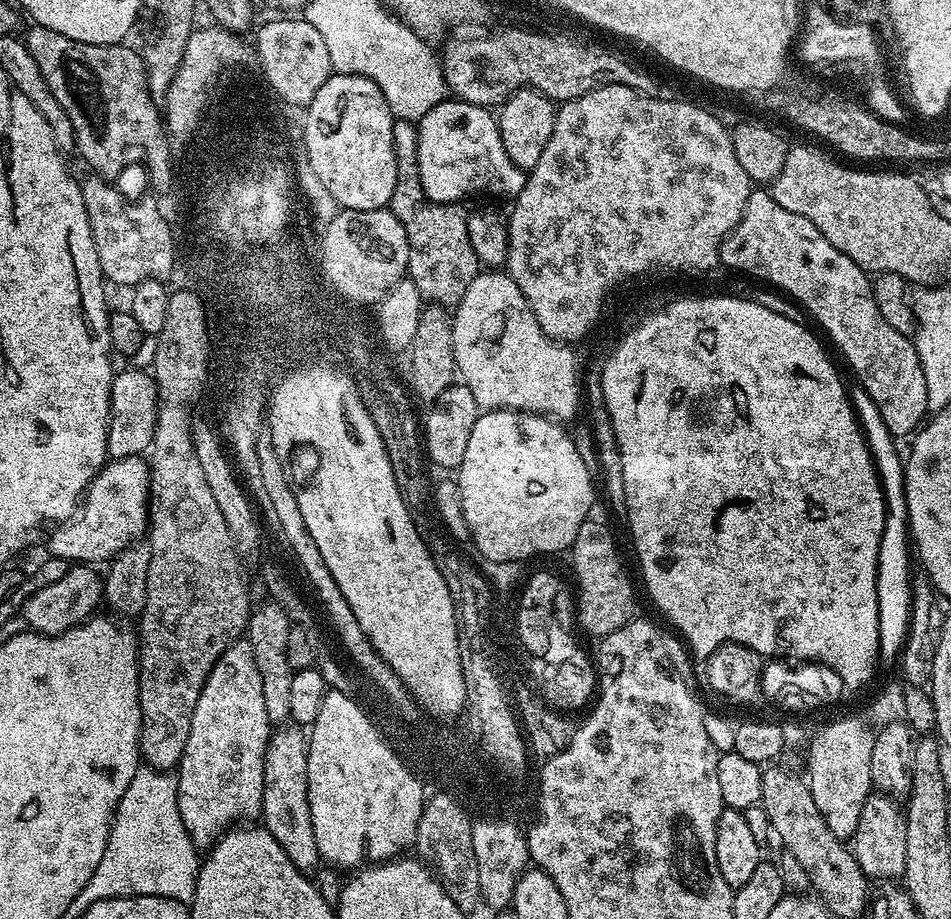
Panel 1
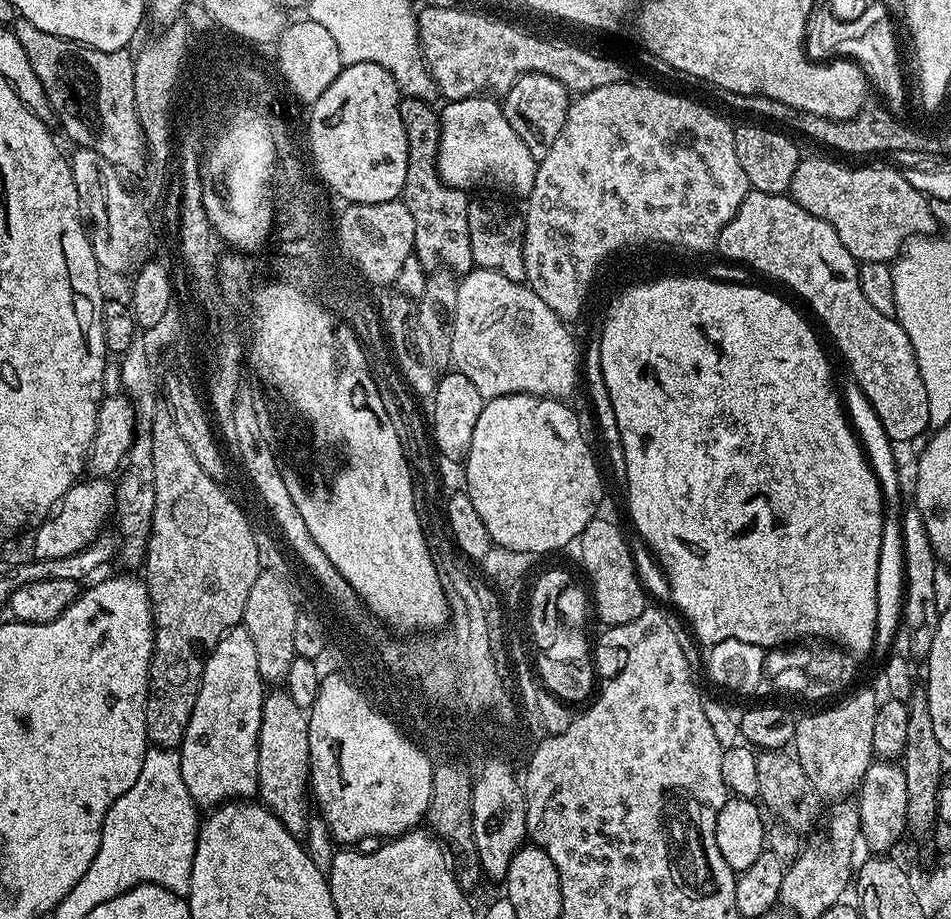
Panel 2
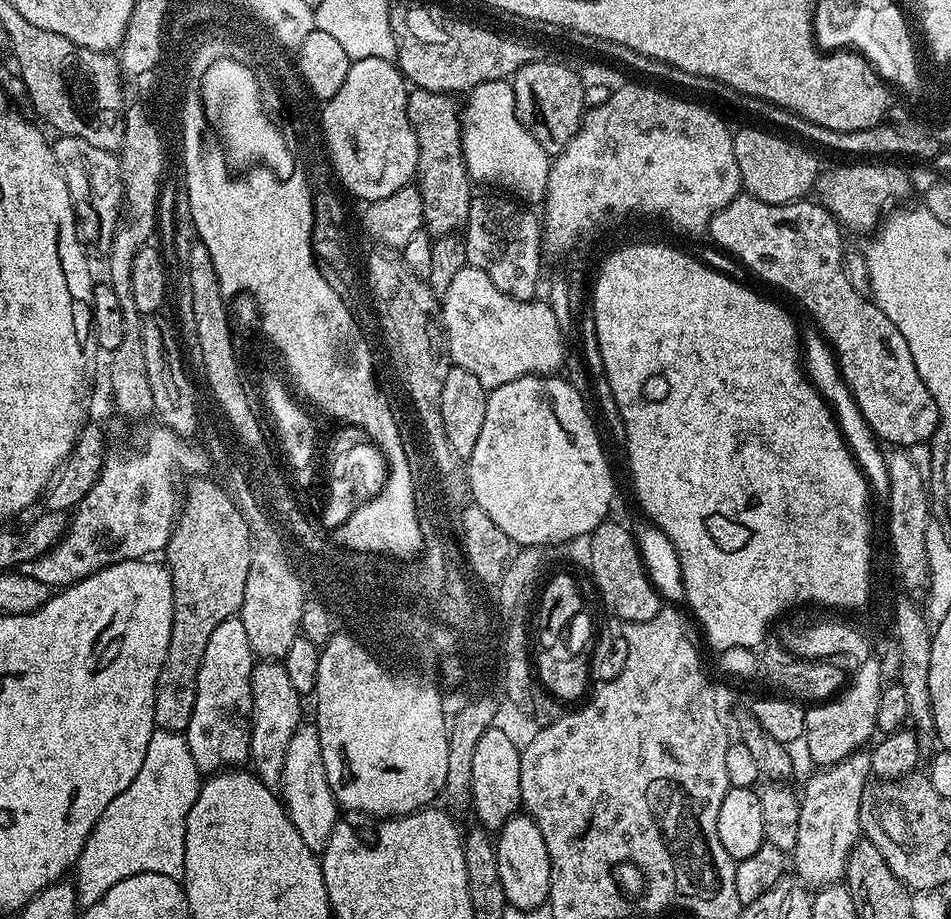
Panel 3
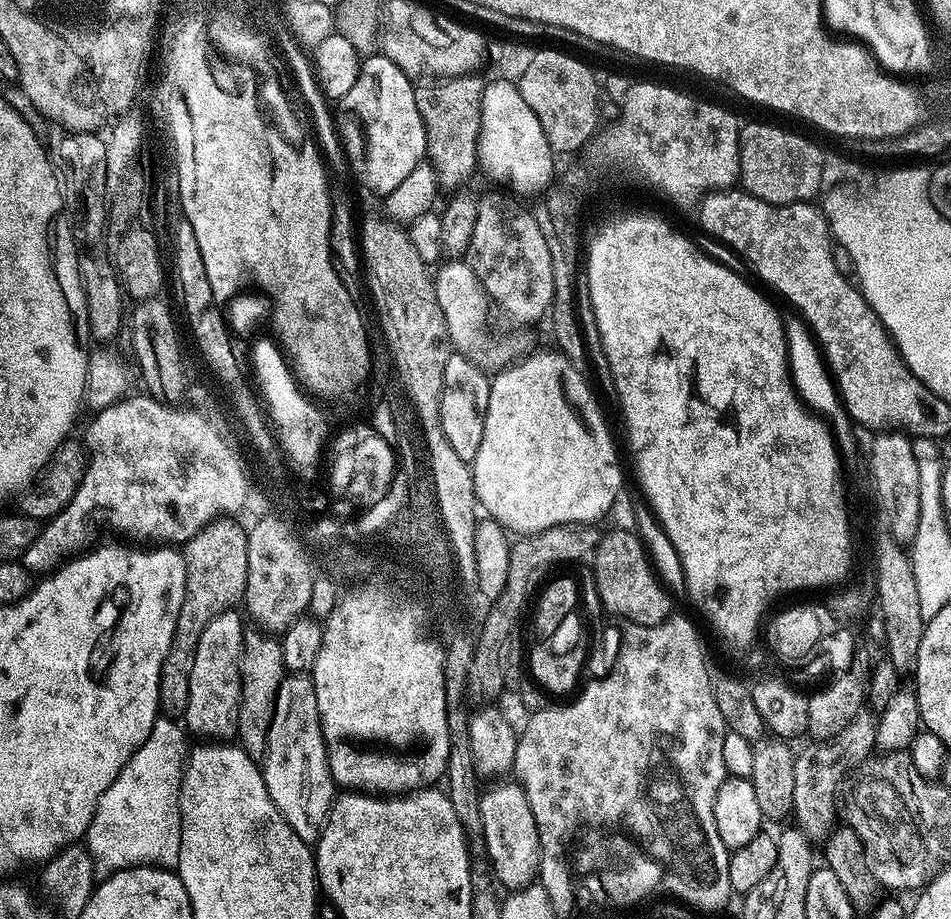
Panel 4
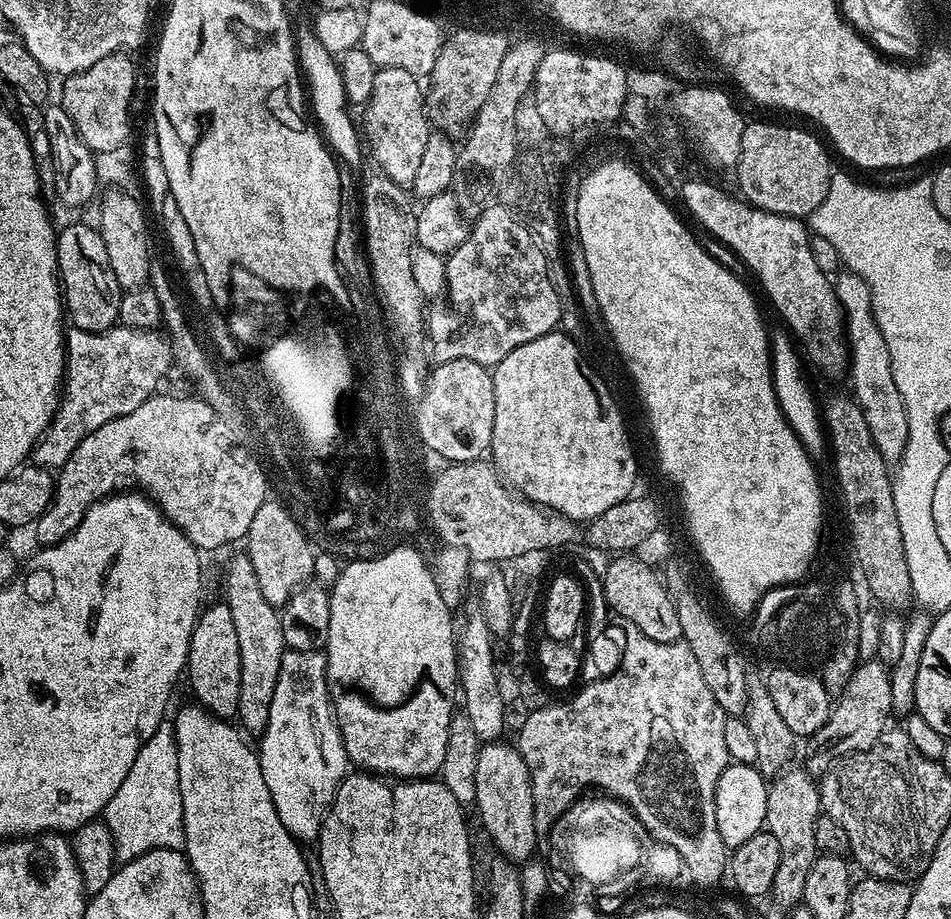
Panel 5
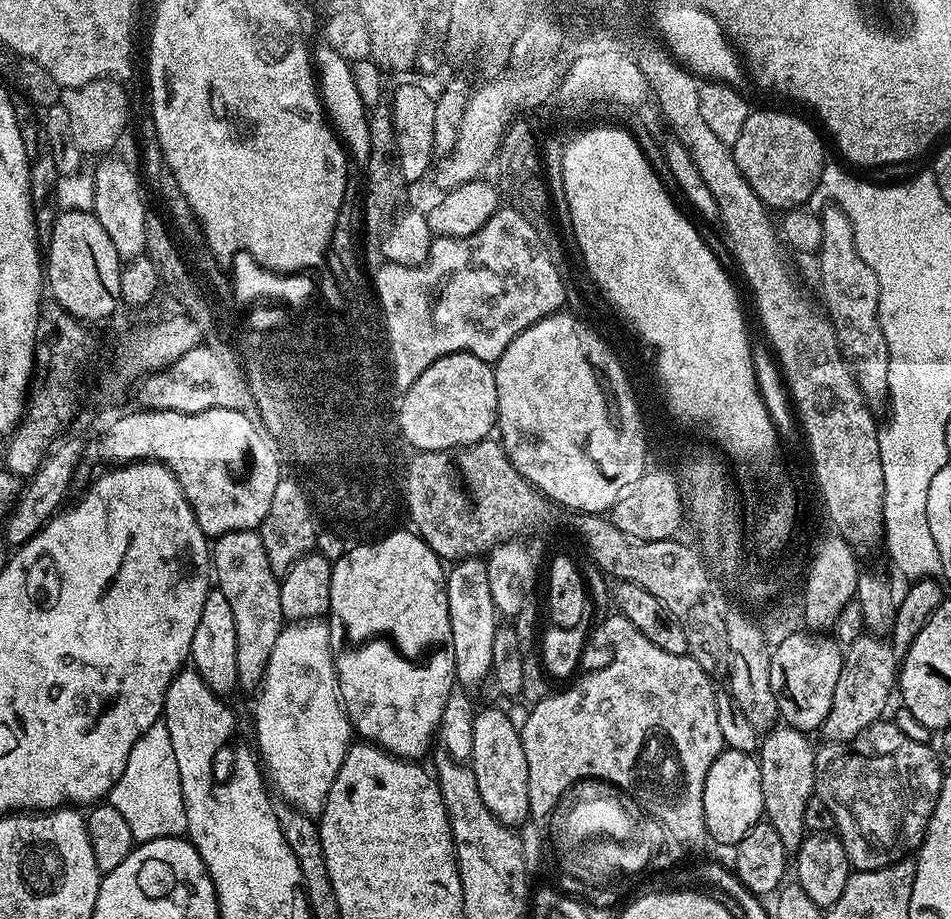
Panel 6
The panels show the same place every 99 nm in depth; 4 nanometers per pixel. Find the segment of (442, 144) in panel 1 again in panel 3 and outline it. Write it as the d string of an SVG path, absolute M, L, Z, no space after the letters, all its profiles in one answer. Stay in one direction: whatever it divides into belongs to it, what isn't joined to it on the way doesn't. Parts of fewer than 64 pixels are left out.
M508 80L482 82L467 93L465 100L468 101L462 104L462 150L469 177L493 184L496 187L493 189L503 190L525 205L539 205L546 194L550 157L538 146L538 138L520 121L511 83Z

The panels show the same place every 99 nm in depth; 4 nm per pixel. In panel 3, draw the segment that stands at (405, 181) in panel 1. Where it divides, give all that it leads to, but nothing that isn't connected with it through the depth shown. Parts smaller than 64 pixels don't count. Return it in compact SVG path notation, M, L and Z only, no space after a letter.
M413 87L406 102L410 126L418 138L418 166L414 184L420 189L424 228L433 238L455 233L467 225L474 195L474 184L462 150L462 108L456 100L455 95L446 92Z

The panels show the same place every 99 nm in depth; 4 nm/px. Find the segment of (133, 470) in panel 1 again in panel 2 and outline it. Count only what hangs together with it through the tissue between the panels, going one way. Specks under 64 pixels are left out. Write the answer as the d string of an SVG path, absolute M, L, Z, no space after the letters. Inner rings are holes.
M86 478L72 485L61 498L60 503L39 521L40 529L32 540L31 555L38 560L54 558L70 558L70 554L78 554L91 548L101 535L108 515L117 507L117 493L114 484L108 478ZM88 479L88 480L87 480ZM112 483L112 484L111 484Z

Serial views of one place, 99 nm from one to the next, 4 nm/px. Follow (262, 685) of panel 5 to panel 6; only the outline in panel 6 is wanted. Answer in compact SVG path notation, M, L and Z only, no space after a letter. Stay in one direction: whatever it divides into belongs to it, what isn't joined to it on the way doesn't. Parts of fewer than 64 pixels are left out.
M259 531L227 532L224 536L215 537L210 548L210 564L214 569L214 580L218 590L226 594L226 602L230 602L230 614L234 614L234 630L238 640L238 681L241 685L249 684L252 690L259 689L264 683L264 671L270 662L270 650L274 650L274 642L278 642L278 634L284 629L285 619L280 601L280 580L278 574L271 569Z

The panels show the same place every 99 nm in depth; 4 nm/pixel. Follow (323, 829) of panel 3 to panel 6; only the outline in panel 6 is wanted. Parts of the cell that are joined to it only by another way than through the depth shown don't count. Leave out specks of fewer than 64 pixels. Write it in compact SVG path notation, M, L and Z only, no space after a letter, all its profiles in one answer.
M317 618L314 620L299 620L297 622L288 622L285 623L284 629L281 630L281 632L278 634L278 642L274 642L274 650L270 650L270 662L266 666L266 670L264 671L264 683L260 685L258 689L258 695L260 695L260 701L256 704L256 740L258 743L260 743L260 752L259 755L262 757L264 755L263 763L266 765L266 772L267 775L270 777L272 775L272 780L274 783L276 783L276 788L278 791L281 792L283 799L287 801L287 803L291 804L293 808L298 808L300 811L306 813L308 816L311 816L313 818L319 817L320 813L324 810L324 803L328 800L328 791L330 790L330 786L334 783L336 780L336 775L338 774L338 770L342 766L342 762L344 761L344 756L348 753L349 747L350 747L350 739L348 740L348 735L353 735L354 729L352 726L352 721L348 719L348 713L345 709L343 699L340 695L340 679L338 678L338 674L336 673L336 661L334 659L334 649L332 646L332 637L330 635L330 628L327 623L323 619Z

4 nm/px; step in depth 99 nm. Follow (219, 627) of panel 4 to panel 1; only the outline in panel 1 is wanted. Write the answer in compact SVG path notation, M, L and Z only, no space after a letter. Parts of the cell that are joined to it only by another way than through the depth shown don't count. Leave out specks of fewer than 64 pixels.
M241 638L221 654L202 686L202 694L198 694L198 706L194 706L190 722L190 738L186 738L186 750L178 765L178 814L182 814L182 826L186 826L198 850L211 849L233 826L255 821L252 819L261 815L262 774L269 735L270 725L262 698L262 681L254 664L254 650L247 639Z

